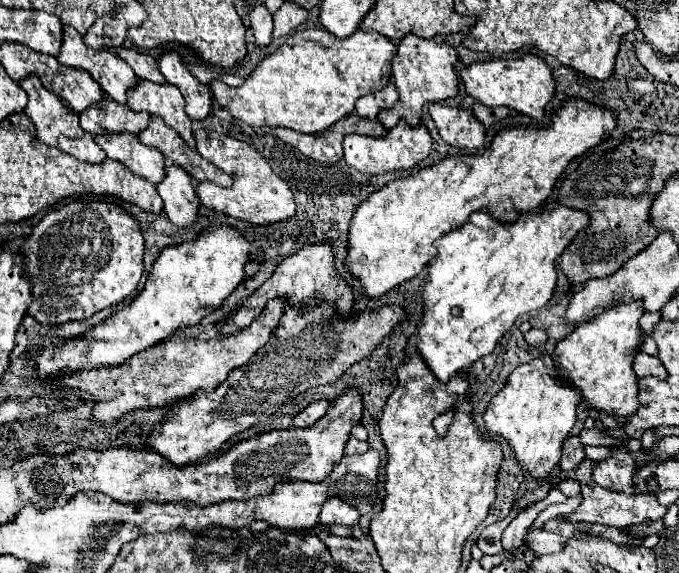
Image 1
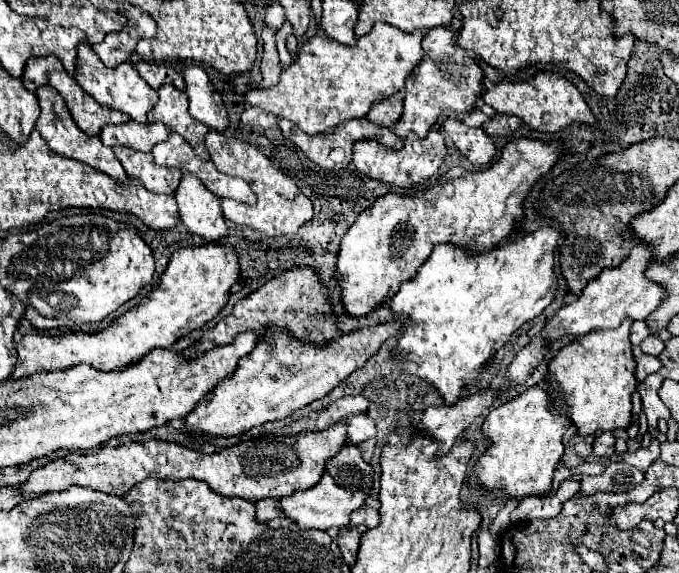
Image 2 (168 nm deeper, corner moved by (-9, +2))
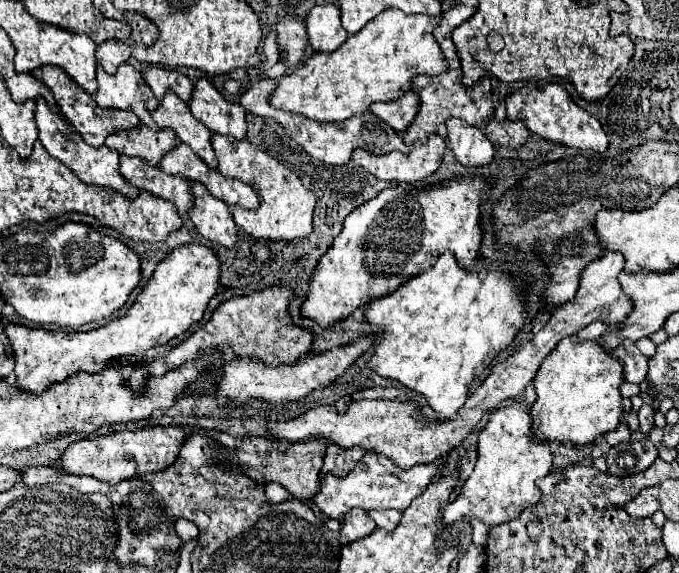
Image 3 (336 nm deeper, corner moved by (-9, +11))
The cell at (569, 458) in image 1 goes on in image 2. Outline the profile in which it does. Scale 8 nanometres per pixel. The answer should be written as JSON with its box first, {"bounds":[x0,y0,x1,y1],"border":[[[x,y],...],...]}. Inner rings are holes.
{"bounds":[593,433,615,457],"border":[[[601,433],[599,437],[595,437],[593,441],[593,451],[595,451],[595,457],[611,457],[615,453],[615,437],[613,433]]]}

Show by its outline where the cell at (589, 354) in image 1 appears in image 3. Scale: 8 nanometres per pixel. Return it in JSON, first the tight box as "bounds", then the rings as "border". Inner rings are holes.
{"bounds":[531,338,623,444],"border":[[[565,338],[541,362],[535,386],[535,404],[531,406],[531,438],[533,442],[569,442],[591,444],[601,434],[615,430],[621,422],[623,406],[619,386],[623,384],[623,364],[605,352],[599,342]]]}

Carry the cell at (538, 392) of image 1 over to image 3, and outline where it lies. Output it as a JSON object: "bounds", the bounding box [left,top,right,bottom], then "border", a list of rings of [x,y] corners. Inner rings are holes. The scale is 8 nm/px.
{"bounds":[443,402,553,528],"border":[[[509,402],[491,414],[489,424],[479,434],[479,456],[473,474],[467,478],[461,494],[443,510],[443,526],[453,526],[459,520],[481,520],[489,528],[517,518],[525,508],[533,506],[541,492],[537,480],[551,472],[553,452],[549,444],[531,442],[529,406]]]}

